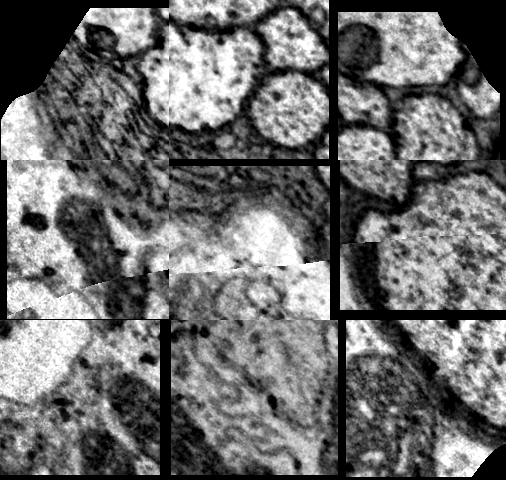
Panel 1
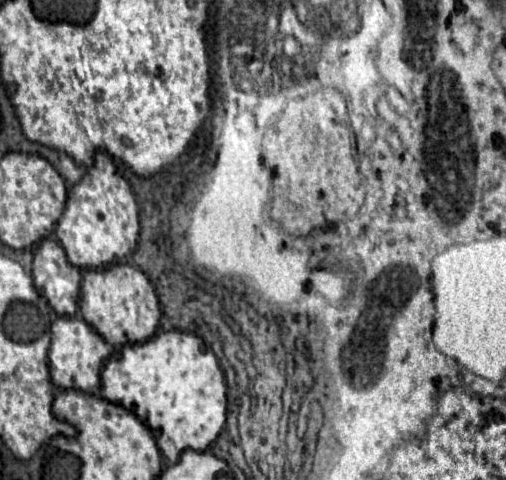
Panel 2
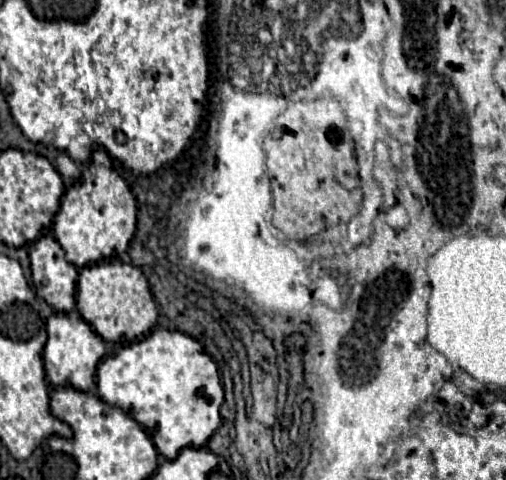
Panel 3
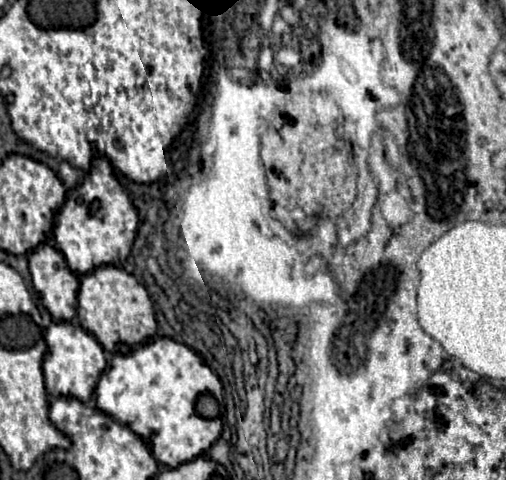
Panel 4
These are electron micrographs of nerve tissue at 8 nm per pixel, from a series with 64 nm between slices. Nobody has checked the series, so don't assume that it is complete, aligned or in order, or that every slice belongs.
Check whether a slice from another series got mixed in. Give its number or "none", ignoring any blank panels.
none

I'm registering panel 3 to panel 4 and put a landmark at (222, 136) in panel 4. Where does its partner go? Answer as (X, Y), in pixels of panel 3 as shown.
(226, 147)

